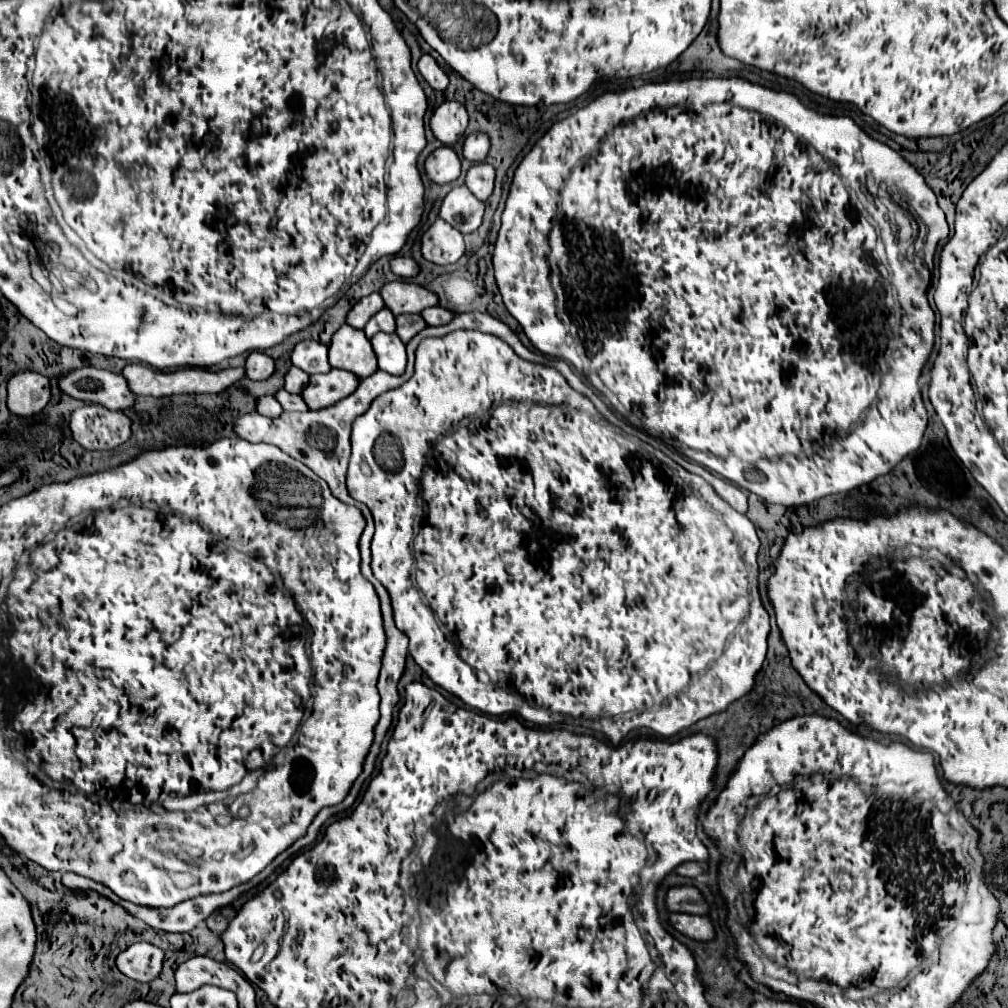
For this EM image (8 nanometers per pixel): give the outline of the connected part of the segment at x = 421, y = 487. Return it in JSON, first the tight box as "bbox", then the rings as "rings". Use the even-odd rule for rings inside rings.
{"bbox":[347,331,771,746],"rings":[[[453,331],[453,333],[443,335],[443,337],[425,339],[423,343],[419,343],[415,355],[417,355],[417,359],[415,359],[415,373],[413,373],[413,377],[407,383],[403,383],[399,389],[391,389],[389,393],[381,393],[371,403],[369,411],[363,413],[363,415],[359,415],[353,421],[353,431],[351,431],[353,455],[351,455],[351,463],[349,463],[349,471],[347,471],[347,491],[349,491],[351,497],[355,497],[355,501],[363,501],[369,507],[369,511],[373,513],[375,535],[373,535],[373,541],[371,541],[371,555],[373,555],[371,569],[373,569],[373,575],[389,591],[391,601],[393,601],[395,625],[397,625],[397,629],[401,629],[409,637],[409,655],[423,669],[423,673],[435,685],[439,685],[445,691],[449,691],[455,697],[459,697],[465,705],[473,707],[473,709],[479,709],[479,711],[483,711],[487,715],[495,715],[495,717],[515,715],[515,717],[521,717],[521,719],[525,719],[529,723],[535,723],[535,725],[541,725],[541,727],[557,723],[557,715],[559,717],[567,715],[571,719],[579,719],[581,725],[585,725],[585,727],[601,731],[614,746],[619,745],[631,731],[637,731],[637,729],[651,729],[651,731],[655,731],[655,733],[659,733],[663,737],[671,737],[677,731],[695,725],[699,719],[705,719],[709,715],[725,711],[733,701],[737,701],[743,695],[747,695],[753,689],[755,675],[759,673],[759,669],[761,669],[761,665],[765,661],[765,655],[767,655],[767,635],[771,631],[771,627],[769,627],[769,613],[763,607],[761,597],[759,597],[759,590],[757,591],[759,573],[757,551],[759,551],[759,537],[757,537],[755,525],[745,515],[737,513],[729,503],[725,503],[707,481],[703,481],[701,477],[685,471],[679,463],[675,463],[671,457],[667,457],[659,449],[653,449],[651,445],[643,443],[641,439],[625,433],[623,429],[619,429],[615,425],[611,425],[595,409],[595,405],[583,393],[577,393],[565,381],[565,377],[557,369],[523,361],[519,355],[515,355],[515,351],[505,341],[501,341],[501,339],[493,337],[493,335],[487,335],[487,333],[479,333],[479,331]],[[419,519],[421,519],[421,529],[419,529],[419,533],[415,533],[415,523]],[[415,577],[419,577],[417,585],[421,587],[421,591],[423,591],[423,595],[425,595],[425,599],[427,599],[429,605],[425,605],[421,601],[417,585],[413,583]]]}

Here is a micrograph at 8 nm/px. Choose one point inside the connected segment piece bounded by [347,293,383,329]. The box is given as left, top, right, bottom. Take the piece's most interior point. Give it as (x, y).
(363, 310)

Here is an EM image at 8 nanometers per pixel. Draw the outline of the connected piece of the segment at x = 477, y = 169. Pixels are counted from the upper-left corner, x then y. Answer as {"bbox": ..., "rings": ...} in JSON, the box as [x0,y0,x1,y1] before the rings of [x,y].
{"bbox":[465,163,495,199],"rings":[[[485,163],[473,165],[465,175],[465,185],[469,185],[469,191],[477,199],[487,199],[493,193],[493,181],[495,181],[495,169]]]}

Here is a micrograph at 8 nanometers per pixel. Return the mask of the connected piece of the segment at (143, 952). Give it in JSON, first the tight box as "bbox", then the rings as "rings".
{"bbox":[115,943,163,983],"rings":[[[133,943],[129,949],[117,955],[115,963],[125,977],[151,983],[161,973],[163,951],[151,943]]]}

